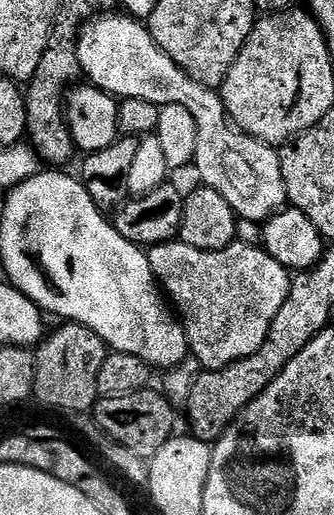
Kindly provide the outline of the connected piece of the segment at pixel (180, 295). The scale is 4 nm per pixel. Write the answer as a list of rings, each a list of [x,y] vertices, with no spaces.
[[[175,240],[149,247],[148,253],[154,277],[184,328],[190,354],[198,357],[199,364],[206,370],[219,370],[255,354],[264,344],[272,320],[276,320],[276,312],[280,312],[280,308],[284,308],[284,300],[288,300],[291,271],[272,260],[270,253],[261,245],[246,246],[235,241],[220,251],[202,251]]]

